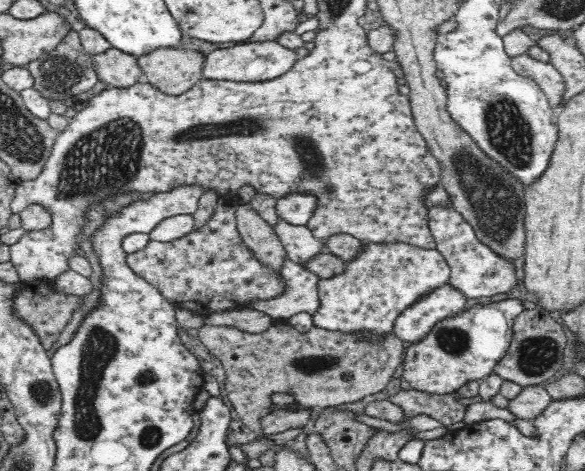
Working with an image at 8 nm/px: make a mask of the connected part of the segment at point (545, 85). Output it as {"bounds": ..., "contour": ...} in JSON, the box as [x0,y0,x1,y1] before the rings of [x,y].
{"bounds":[510,53,563,108],"contour":[[[527,53],[513,57],[510,62],[517,73],[530,77],[541,88],[553,108],[557,107],[563,93],[563,77],[550,62],[540,62]]]}

